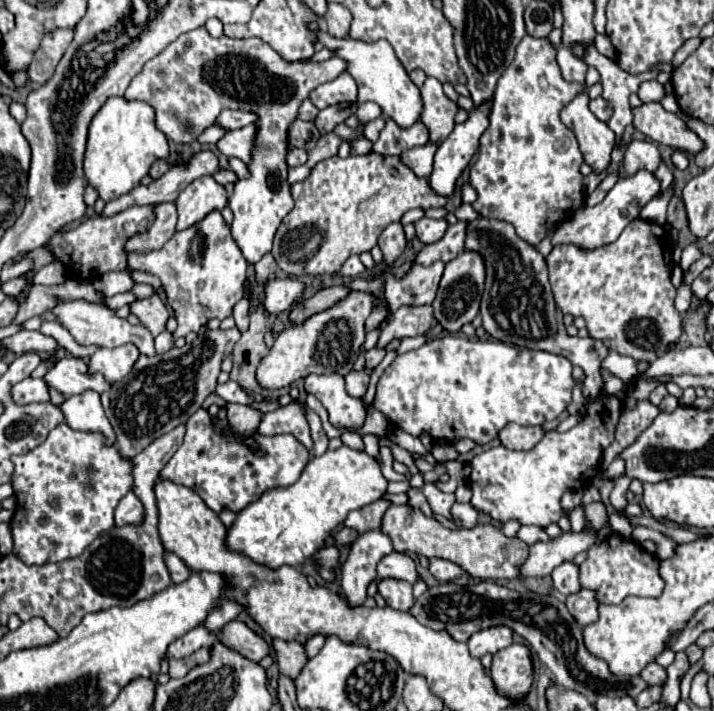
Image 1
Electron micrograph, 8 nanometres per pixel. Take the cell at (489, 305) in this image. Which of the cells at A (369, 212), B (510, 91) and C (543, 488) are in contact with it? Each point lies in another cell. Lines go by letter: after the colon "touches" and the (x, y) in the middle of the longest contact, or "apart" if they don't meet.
A: apart
B: touches (513, 228)
C: touches (597, 395)

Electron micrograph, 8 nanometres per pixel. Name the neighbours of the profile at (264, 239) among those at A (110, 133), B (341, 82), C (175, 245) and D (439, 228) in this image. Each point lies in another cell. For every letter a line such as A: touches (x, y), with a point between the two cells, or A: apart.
A: touches (154, 114)
B: touches (325, 82)
C: touches (238, 246)
D: apart

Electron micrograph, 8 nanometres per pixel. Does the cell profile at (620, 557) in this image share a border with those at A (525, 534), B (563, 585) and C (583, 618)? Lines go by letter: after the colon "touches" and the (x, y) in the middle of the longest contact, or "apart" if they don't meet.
A: apart
B: touches (578, 576)
C: touches (594, 592)

